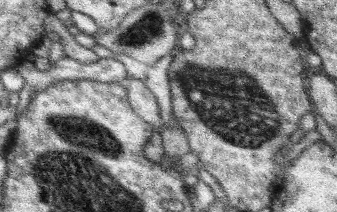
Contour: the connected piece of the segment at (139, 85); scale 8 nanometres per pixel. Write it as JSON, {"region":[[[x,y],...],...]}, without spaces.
{"region":[[[127,76],[120,80],[119,84],[125,87],[127,100],[132,109],[152,127],[162,129],[161,109],[153,93],[144,85],[144,82],[140,78]]]}

